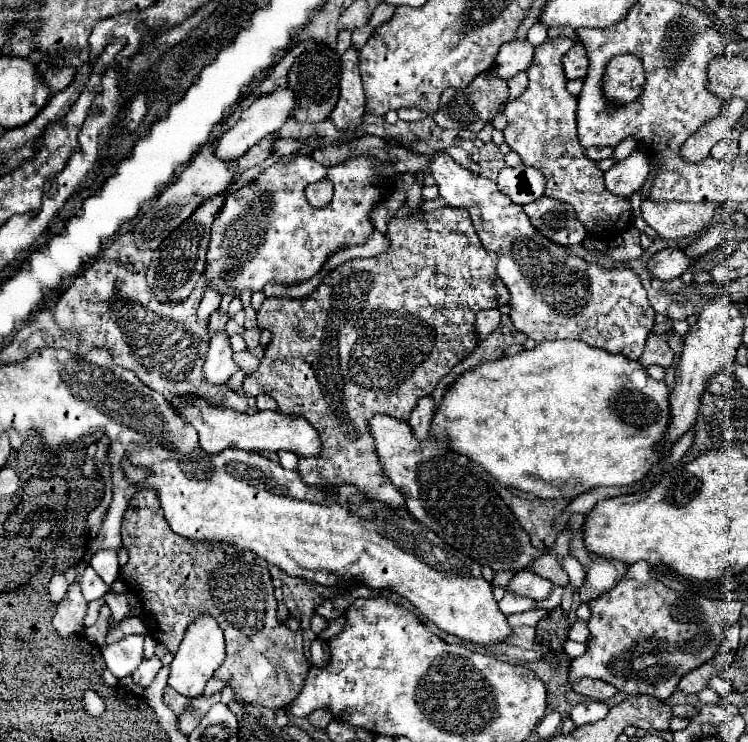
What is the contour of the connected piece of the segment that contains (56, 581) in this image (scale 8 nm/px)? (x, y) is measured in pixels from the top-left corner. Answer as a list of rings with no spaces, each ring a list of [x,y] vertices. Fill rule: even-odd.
[[[57,573],[57,575],[51,579],[51,583],[49,583],[49,595],[51,595],[51,601],[59,603],[59,601],[67,595],[67,591],[69,591],[69,583],[67,583],[65,575],[63,575],[63,573]]]

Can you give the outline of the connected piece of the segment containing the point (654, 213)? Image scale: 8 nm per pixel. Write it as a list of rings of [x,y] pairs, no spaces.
[[[643,201],[643,219],[645,223],[655,229],[657,235],[665,239],[681,239],[685,231],[701,231],[711,217],[719,203],[653,203]]]

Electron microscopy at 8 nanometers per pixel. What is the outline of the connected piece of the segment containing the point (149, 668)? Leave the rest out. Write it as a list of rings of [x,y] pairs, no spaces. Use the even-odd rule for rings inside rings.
[[[153,655],[151,659],[143,661],[143,663],[135,669],[135,673],[133,673],[133,681],[135,681],[137,685],[141,685],[141,687],[149,687],[151,681],[155,679],[155,675],[159,673],[161,667],[163,667],[161,659],[159,659],[157,655]]]

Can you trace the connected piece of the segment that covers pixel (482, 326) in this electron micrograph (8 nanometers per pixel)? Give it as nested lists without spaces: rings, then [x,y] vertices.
[[[499,309],[479,311],[477,319],[475,319],[475,337],[477,337],[477,343],[483,341],[487,335],[491,335],[499,327],[499,321],[501,321]]]

